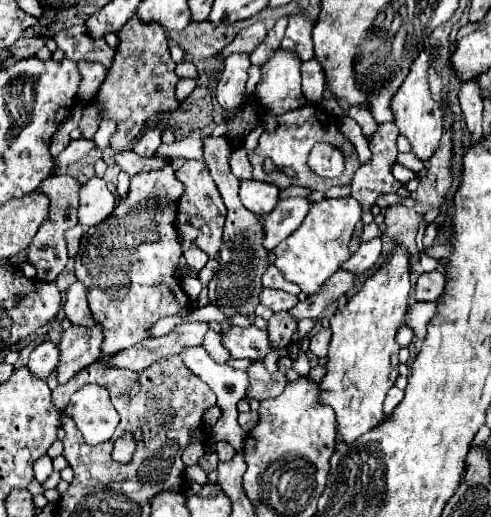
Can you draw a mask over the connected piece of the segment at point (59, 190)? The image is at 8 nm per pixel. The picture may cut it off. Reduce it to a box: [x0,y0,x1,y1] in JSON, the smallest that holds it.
[26,174,80,282]

